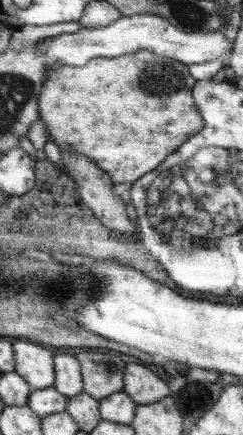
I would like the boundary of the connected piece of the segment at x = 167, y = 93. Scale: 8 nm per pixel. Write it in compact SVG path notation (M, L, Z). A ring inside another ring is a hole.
M147 49L119 57L95 57L85 65L62 65L54 69L42 82L37 99L38 113L47 127L48 140L59 145L61 151L71 149L91 157L99 169L111 173L114 184L133 183L155 169L183 141L197 136L204 126L202 115L191 97L196 81L189 73L188 64L155 55Z

